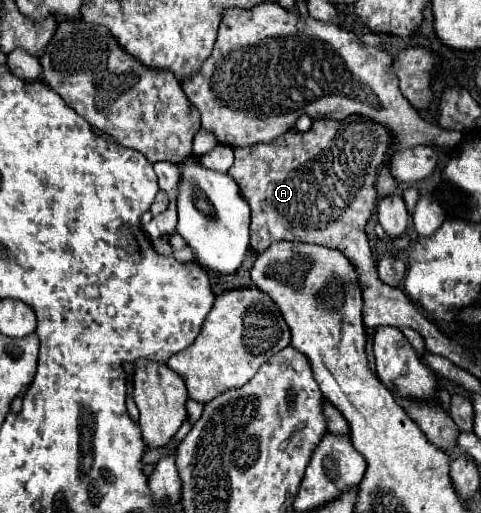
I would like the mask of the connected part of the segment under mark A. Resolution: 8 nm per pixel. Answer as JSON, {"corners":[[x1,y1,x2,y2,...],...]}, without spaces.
{"corners":[[351,114,345,120,315,120,311,130,305,134,289,130,287,134,279,136,275,142,269,144,253,144,235,148,235,164,229,168,229,176,237,182,243,198,251,206,251,248,261,254,273,242,289,240,289,242,309,242,327,248,335,248,345,254,347,260,355,266,357,282,363,292,363,322,369,328,377,328,381,324,389,326,409,326,417,330,423,340,425,348,433,354,447,358,447,336,431,324,423,312,399,290,387,286,379,280,375,260,367,242,365,226,373,214,377,204,377,190,375,180,379,168,391,154,391,132,383,128,383,124,369,120,359,114]]}

